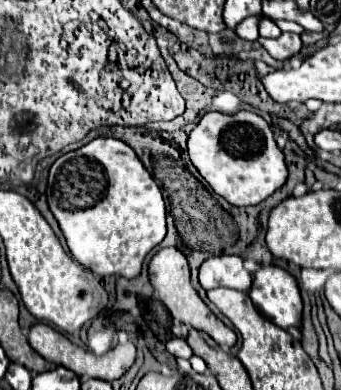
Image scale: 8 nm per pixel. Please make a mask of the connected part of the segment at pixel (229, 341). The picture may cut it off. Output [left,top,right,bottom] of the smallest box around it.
[149,248,237,348]

